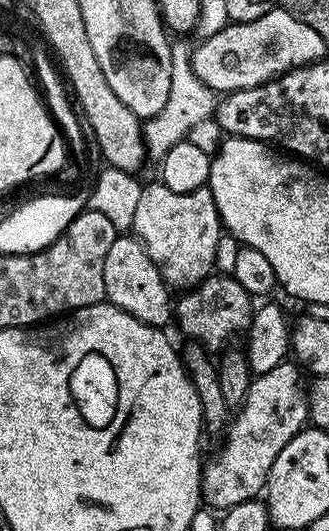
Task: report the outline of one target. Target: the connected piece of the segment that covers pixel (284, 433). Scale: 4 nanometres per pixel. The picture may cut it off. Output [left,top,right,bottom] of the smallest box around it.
[202,359,310,511]

